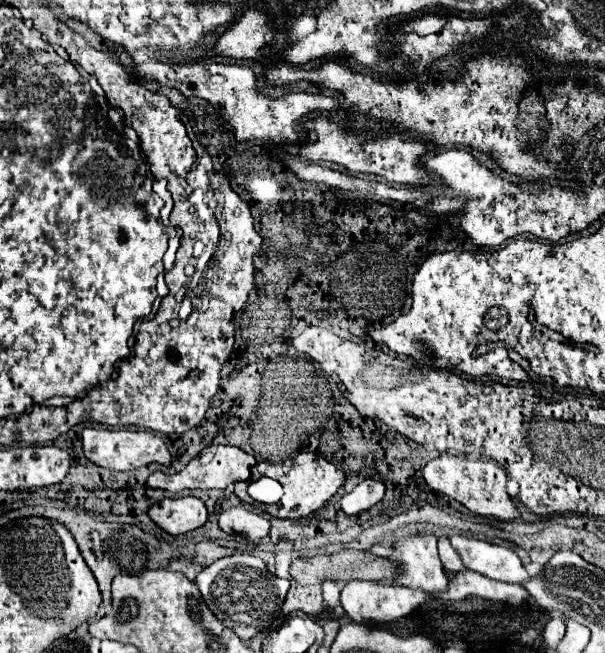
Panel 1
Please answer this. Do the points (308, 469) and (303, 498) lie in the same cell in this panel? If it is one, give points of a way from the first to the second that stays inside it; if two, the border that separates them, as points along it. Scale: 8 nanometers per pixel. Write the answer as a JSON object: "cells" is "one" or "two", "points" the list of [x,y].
{"cells":"one","points":[[306,484]]}

